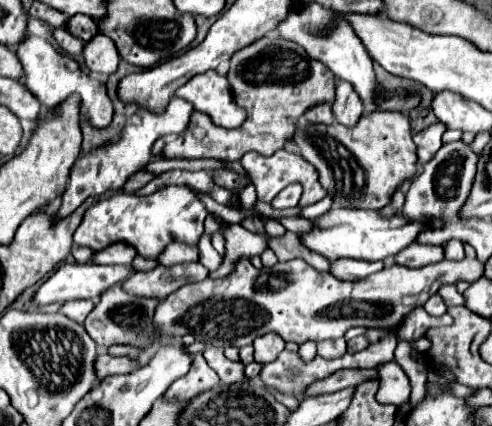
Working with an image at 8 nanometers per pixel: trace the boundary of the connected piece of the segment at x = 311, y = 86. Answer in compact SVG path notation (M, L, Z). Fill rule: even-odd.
M264 36L234 52L230 58L228 82L236 104L246 110L244 124L238 128L222 128L216 126L206 114L192 112L188 128L164 146L162 158L216 158L234 162L252 150L262 156L270 156L290 140L294 124L306 108L324 100L334 100L332 78L332 72L328 72L320 60L310 58L298 44L278 36Z

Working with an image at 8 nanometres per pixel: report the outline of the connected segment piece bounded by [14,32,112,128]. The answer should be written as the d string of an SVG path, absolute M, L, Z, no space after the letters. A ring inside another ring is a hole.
M30 32L14 46L14 52L22 64L24 70L24 86L40 100L40 104L48 110L52 110L56 104L60 104L70 94L78 94L82 98L82 116L88 118L94 126L102 128L108 126L112 120L112 102L106 96L106 88L100 80L88 78L84 72L80 72L74 58L60 54L48 40L38 38Z

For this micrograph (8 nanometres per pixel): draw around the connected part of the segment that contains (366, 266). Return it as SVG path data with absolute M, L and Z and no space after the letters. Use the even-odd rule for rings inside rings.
M336 258L330 260L330 274L340 280L362 280L368 274L380 272L384 262L368 262L368 260L354 260L354 258Z

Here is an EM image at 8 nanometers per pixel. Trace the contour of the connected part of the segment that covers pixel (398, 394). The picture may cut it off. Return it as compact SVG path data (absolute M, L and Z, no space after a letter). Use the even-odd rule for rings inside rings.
M388 362L376 366L378 378L380 378L380 390L376 394L376 400L382 400L382 404L396 404L404 406L410 398L410 380L402 366L398 362Z

